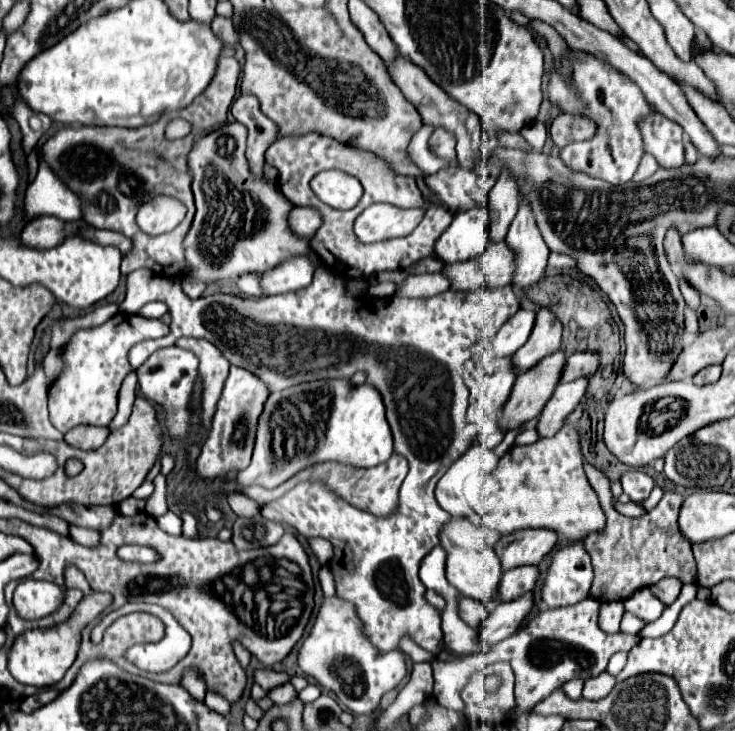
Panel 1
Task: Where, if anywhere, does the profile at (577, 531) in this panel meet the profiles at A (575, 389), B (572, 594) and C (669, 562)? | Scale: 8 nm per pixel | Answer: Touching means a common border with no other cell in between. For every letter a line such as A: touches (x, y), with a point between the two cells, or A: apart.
A: touches (553, 434)
B: touches (574, 541)
C: touches (598, 500)

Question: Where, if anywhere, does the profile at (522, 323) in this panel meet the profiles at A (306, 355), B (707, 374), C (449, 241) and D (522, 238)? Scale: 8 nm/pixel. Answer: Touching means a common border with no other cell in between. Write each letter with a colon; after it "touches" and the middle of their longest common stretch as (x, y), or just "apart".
A: touches (496, 333)
B: apart
C: apart
D: apart

